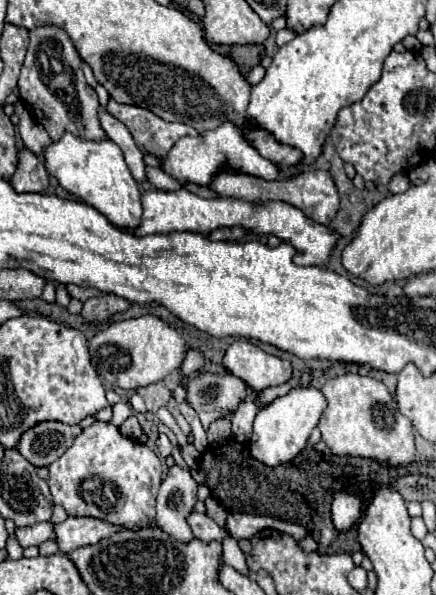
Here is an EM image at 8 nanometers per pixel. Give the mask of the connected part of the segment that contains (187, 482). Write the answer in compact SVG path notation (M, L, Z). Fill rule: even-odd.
M172 466L158 490L156 524L170 536L176 536L176 540L188 542L194 538L186 524L186 516L196 504L196 488L198 484L186 470Z

